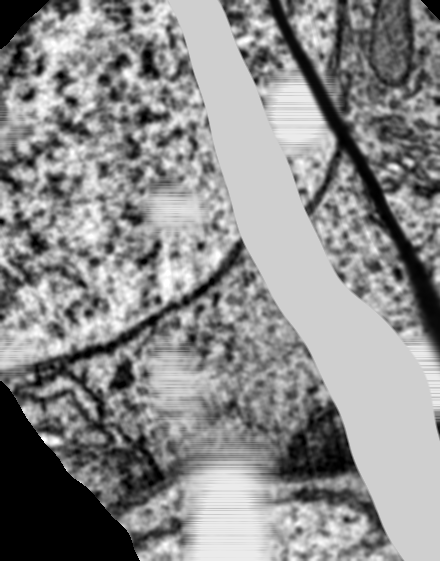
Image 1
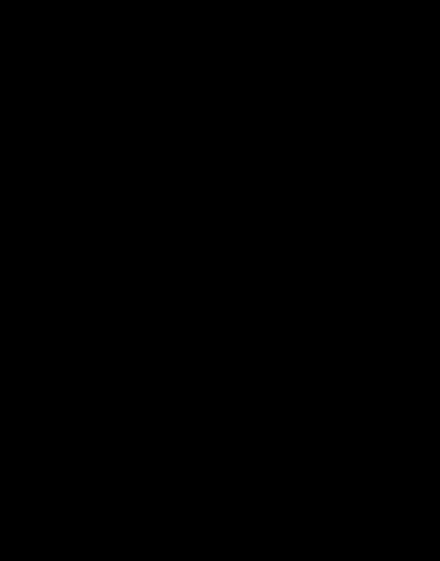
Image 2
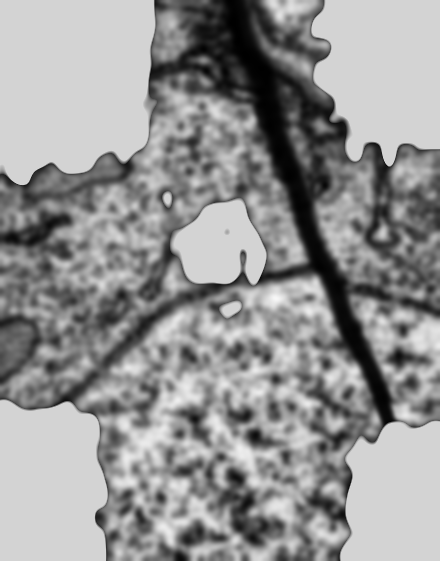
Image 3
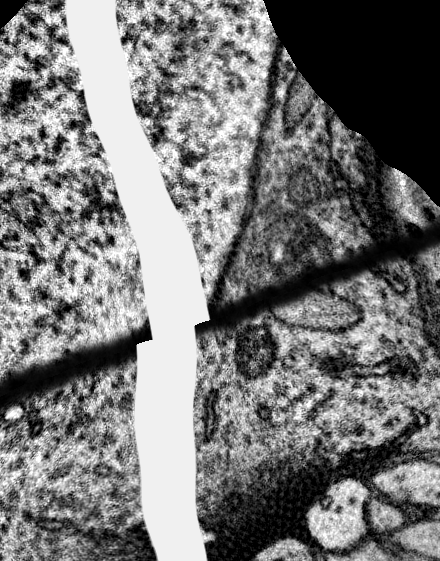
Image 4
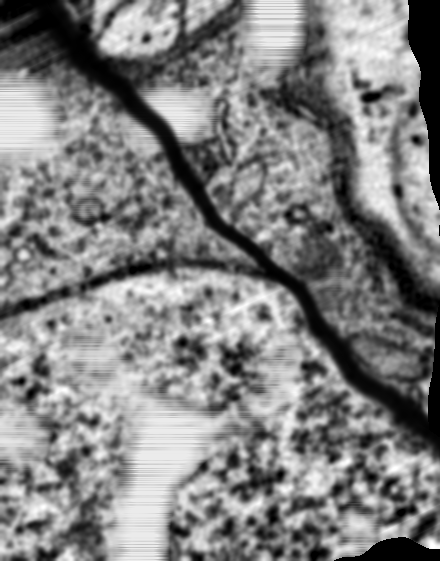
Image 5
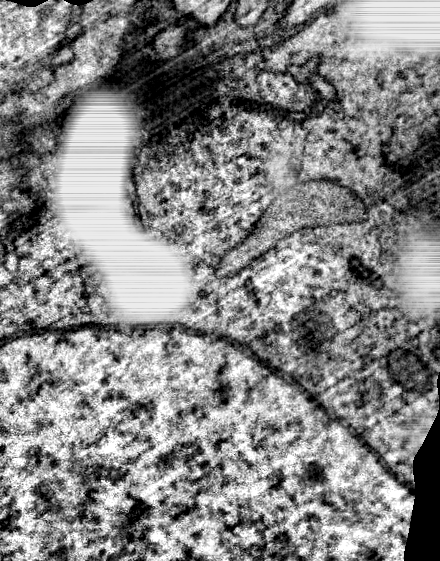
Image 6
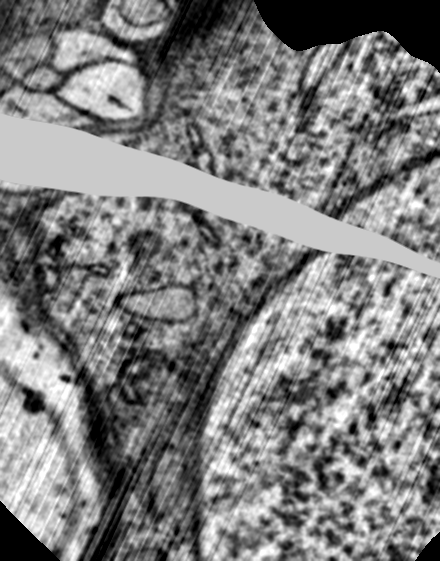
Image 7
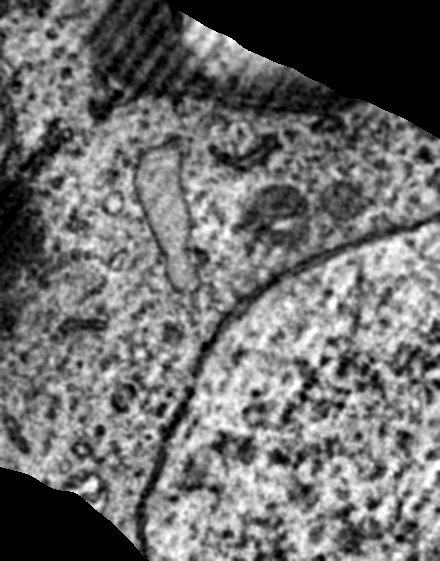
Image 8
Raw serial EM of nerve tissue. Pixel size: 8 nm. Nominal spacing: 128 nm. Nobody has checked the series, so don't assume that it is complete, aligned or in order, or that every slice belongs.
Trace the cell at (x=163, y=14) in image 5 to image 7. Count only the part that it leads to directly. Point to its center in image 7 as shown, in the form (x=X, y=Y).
(x=109, y=91)

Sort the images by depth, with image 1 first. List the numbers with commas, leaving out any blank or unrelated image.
1, 3, 6, 8, 4, 5, 7

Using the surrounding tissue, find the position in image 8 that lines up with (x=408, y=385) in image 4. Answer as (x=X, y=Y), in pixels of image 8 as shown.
(x=91, y=141)

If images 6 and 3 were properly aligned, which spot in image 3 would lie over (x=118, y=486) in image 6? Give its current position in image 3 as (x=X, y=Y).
(x=320, y=434)

